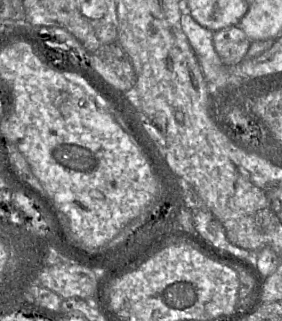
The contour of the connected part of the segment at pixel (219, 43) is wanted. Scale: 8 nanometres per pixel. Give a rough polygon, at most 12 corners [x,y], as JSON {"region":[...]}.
{"region":[[238,25],[213,34],[227,67],[245,59],[252,41]]}

